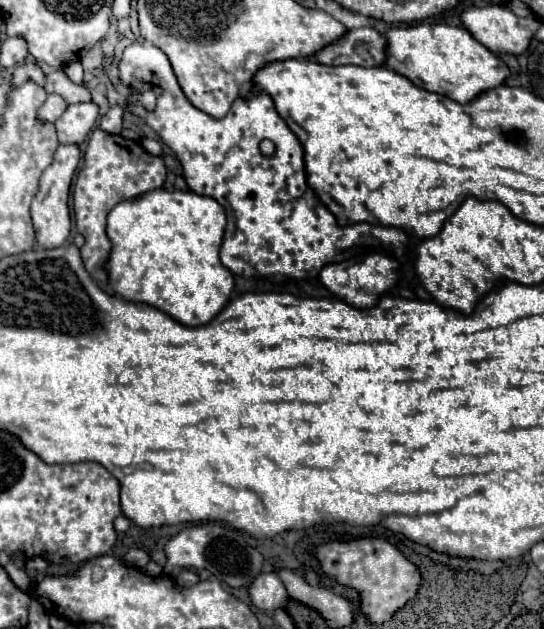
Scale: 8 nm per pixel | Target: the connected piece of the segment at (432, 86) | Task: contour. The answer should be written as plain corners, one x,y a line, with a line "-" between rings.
415,24
407,28
389,28
385,34
385,66
411,80
415,86
443,94
455,102
469,102
475,94
499,86
509,76
505,62
495,58
467,30
449,24

